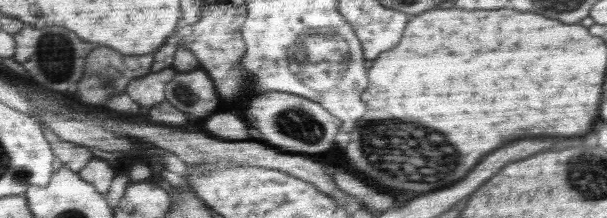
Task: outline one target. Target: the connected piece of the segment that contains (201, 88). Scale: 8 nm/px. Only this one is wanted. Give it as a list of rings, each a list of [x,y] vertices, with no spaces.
[[[201,67],[187,72],[176,71],[176,75],[165,83],[165,99],[194,120],[210,115],[218,107],[220,99],[214,87],[212,79]]]

